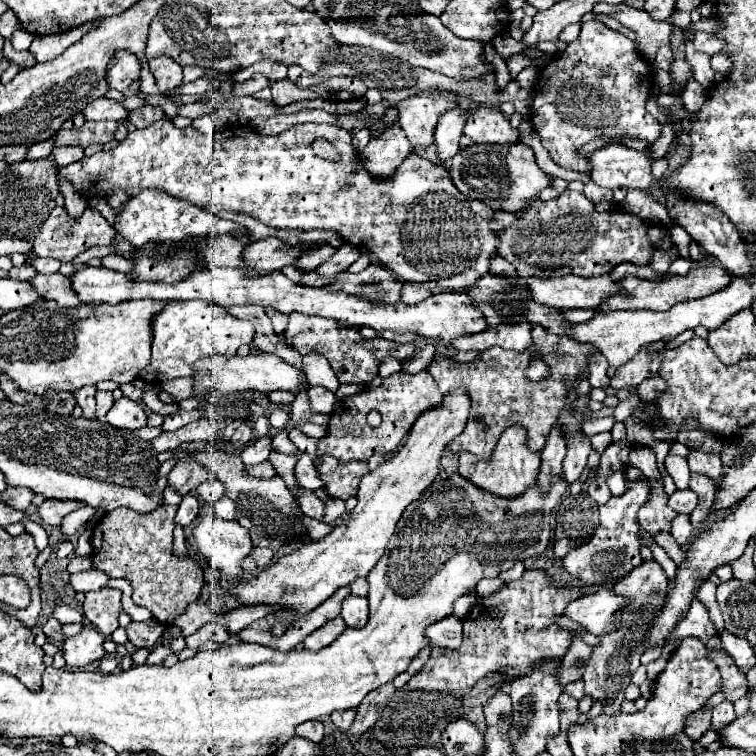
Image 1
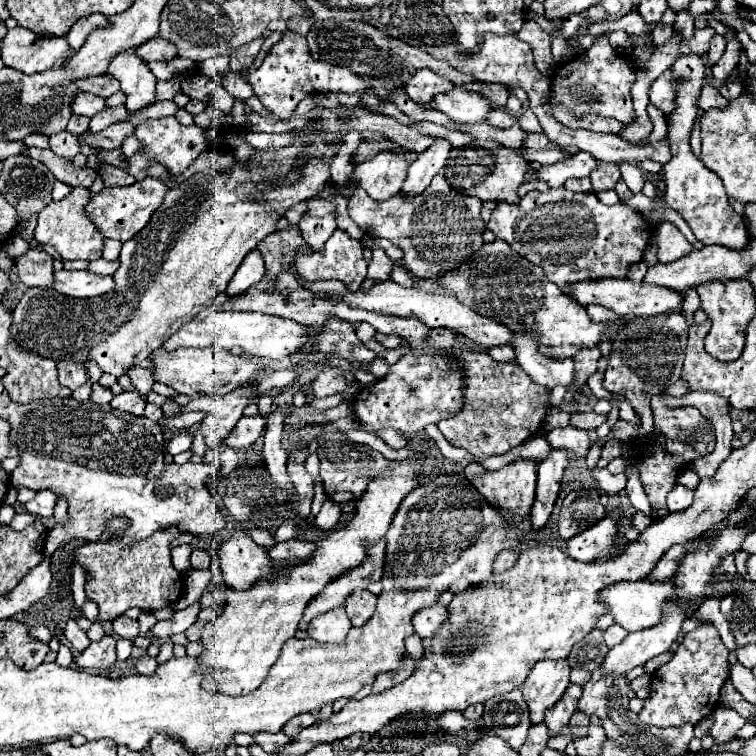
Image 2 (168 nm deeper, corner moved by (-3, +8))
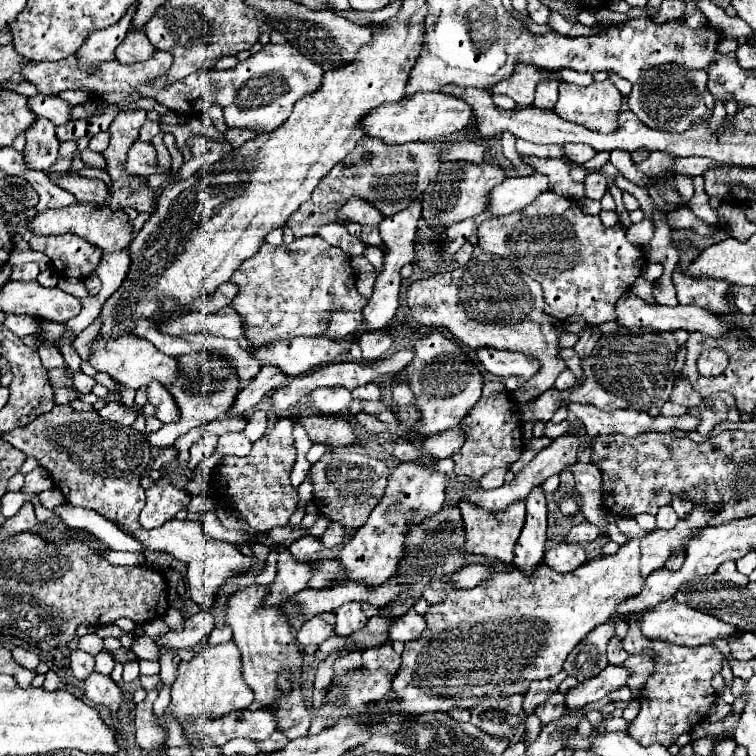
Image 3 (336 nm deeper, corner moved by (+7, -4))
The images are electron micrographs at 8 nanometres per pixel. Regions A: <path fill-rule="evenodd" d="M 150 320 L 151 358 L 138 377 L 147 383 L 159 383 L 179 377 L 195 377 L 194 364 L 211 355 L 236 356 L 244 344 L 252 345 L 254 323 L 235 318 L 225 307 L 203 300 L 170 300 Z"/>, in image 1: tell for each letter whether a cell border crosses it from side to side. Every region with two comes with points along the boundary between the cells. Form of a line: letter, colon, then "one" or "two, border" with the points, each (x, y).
A: one

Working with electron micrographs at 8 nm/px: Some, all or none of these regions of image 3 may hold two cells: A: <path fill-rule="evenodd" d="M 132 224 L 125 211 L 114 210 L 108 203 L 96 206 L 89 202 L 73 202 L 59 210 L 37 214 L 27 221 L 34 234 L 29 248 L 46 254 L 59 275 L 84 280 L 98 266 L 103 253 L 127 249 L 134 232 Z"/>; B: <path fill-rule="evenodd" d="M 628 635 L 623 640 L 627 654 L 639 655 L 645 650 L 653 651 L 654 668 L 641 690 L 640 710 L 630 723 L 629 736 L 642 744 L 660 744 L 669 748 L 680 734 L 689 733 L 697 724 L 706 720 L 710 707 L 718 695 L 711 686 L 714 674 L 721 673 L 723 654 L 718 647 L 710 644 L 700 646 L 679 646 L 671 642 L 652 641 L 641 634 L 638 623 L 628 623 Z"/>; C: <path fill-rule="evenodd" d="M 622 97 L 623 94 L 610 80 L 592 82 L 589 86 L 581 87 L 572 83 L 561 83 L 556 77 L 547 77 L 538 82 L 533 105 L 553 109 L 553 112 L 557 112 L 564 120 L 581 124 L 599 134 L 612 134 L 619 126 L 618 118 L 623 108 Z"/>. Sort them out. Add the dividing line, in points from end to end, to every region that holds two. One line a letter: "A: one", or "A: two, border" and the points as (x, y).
A: two, border (34, 235), (74, 233), (89, 241), (102, 253)
B: one
C: two, border (561, 83), (558, 86), (558, 95), (554, 101), (553, 108)

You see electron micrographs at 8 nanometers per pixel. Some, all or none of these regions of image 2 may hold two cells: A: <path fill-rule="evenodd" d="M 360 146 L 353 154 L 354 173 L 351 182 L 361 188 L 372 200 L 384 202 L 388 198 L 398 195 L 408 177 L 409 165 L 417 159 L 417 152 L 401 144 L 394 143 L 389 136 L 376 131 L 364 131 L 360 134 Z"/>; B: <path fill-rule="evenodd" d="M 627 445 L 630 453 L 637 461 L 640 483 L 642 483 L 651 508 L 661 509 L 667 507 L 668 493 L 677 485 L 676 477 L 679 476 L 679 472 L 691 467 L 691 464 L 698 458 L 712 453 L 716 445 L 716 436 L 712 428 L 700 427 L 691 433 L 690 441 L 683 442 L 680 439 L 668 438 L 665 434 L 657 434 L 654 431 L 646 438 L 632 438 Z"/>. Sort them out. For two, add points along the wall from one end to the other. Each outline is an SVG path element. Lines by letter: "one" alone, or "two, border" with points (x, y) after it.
A: two, border (355, 164), (370, 159), (382, 151), (398, 152), (409, 164)
B: one

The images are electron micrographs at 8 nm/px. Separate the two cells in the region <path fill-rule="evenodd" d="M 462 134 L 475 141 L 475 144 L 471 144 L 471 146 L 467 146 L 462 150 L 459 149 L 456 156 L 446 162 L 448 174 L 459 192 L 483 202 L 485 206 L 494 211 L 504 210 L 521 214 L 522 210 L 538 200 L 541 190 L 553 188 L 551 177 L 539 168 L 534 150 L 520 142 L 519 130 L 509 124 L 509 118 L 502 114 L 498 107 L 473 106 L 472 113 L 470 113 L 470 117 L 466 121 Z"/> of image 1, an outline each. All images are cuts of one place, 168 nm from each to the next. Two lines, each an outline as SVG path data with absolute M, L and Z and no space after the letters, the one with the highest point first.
M487 105L473 106L462 134L479 144L489 143L508 147L520 141L519 130L509 124L509 118L502 114L498 107Z
M475 143L446 162L448 174L459 192L483 202L488 208L521 214L522 210L538 200L544 188L553 188L551 177L537 164L534 150L521 143L512 146Z

